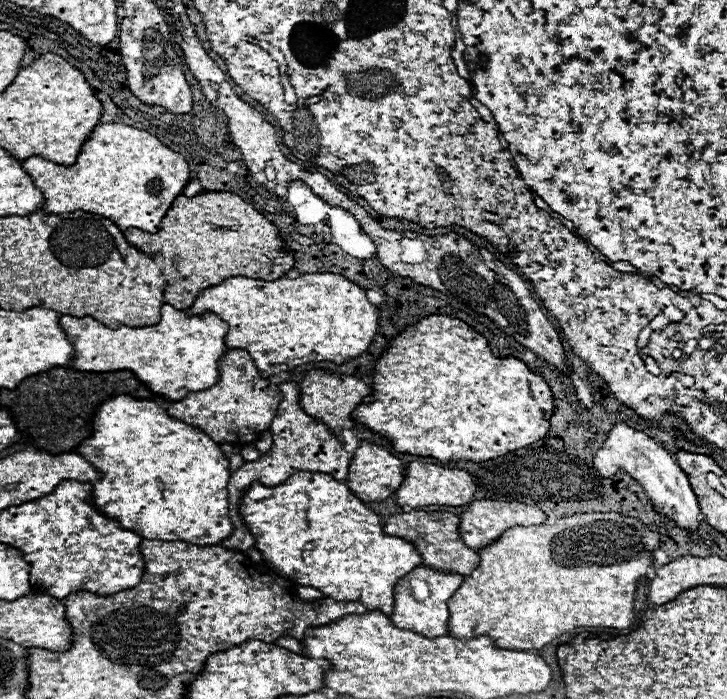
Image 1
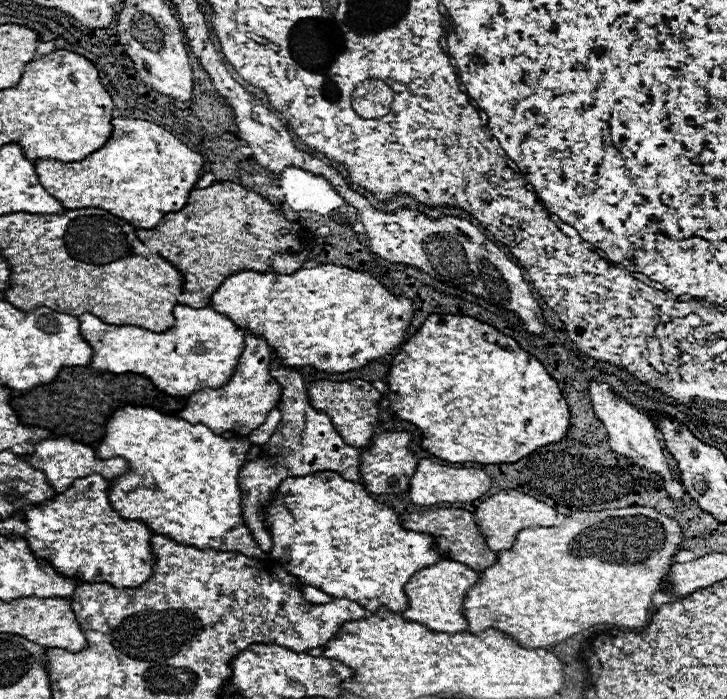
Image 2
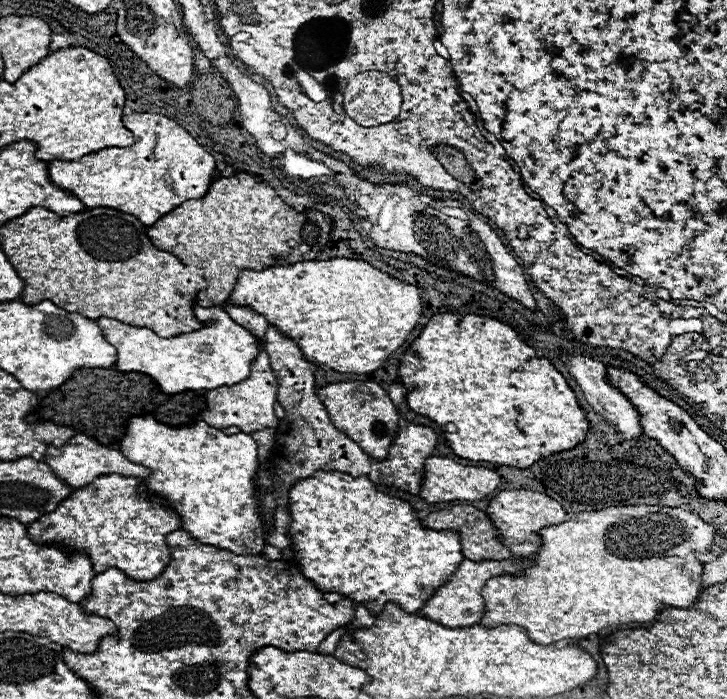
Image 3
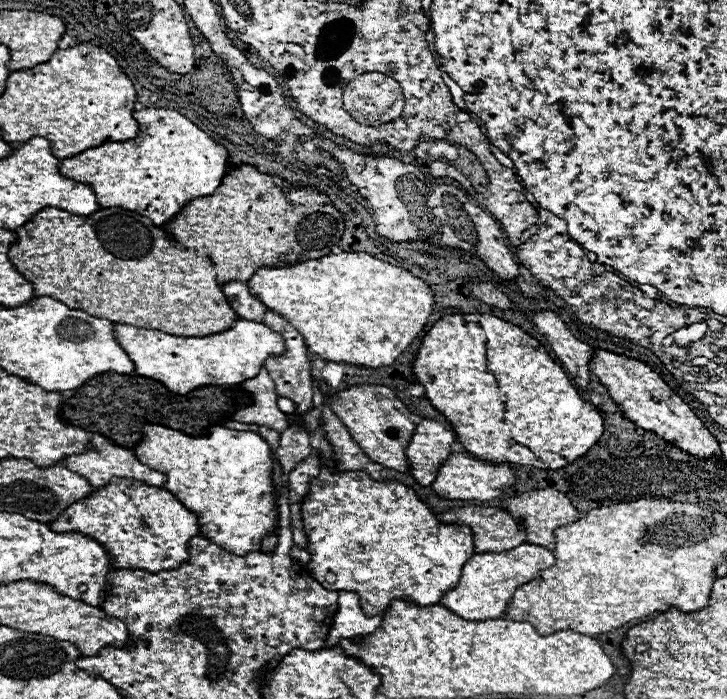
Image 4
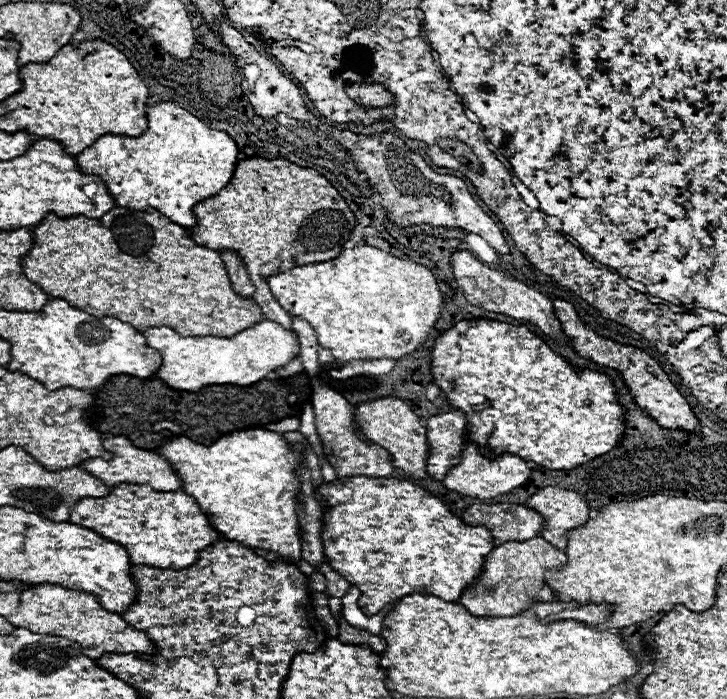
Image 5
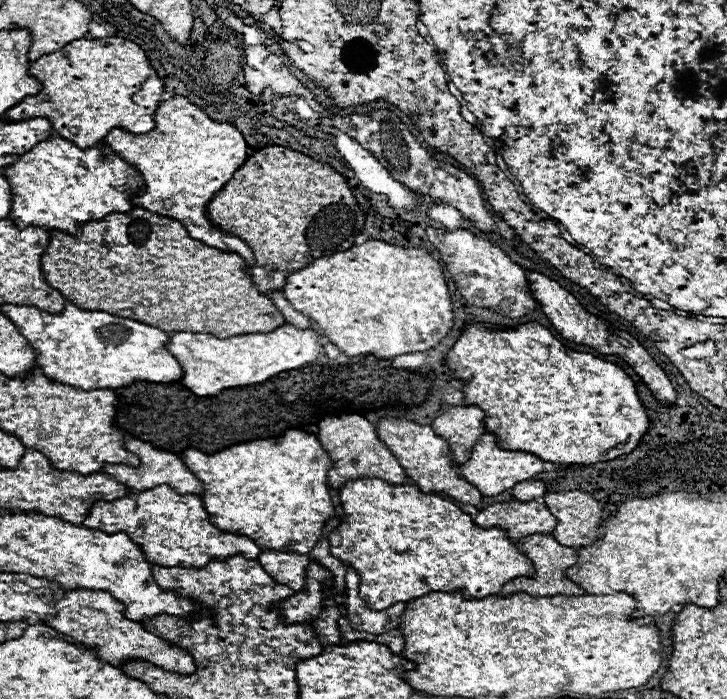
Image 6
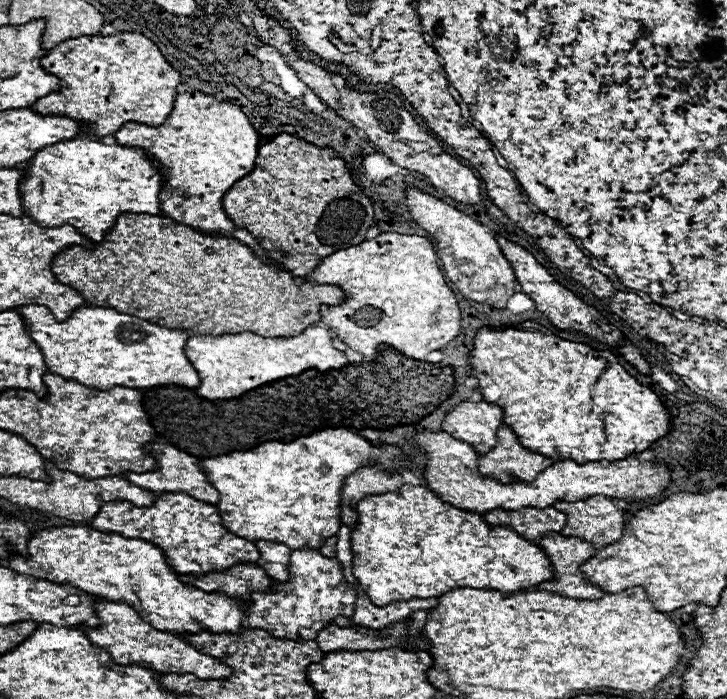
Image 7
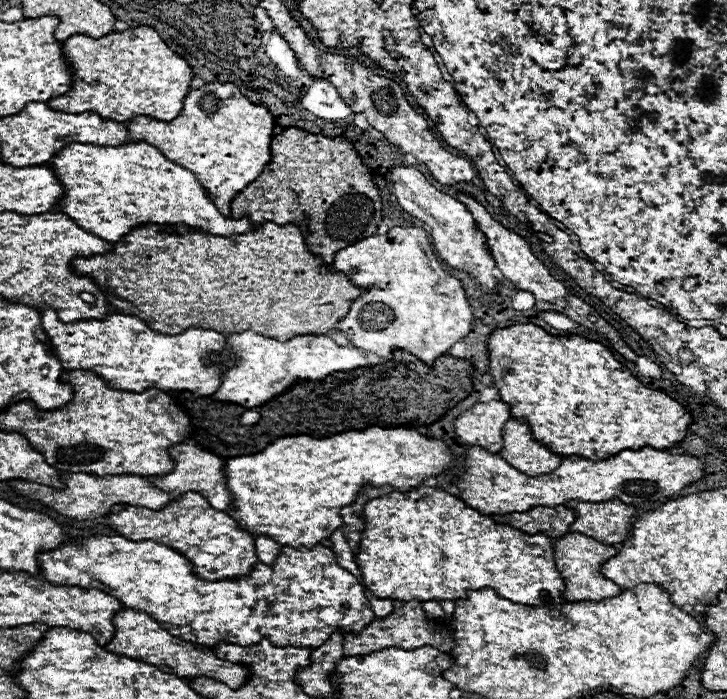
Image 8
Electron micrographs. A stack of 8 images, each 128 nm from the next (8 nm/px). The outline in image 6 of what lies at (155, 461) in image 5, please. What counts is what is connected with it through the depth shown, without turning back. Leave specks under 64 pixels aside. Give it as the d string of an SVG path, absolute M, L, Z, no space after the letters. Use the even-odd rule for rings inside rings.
M126 440L124 442L124 450L136 454L140 458L140 466L128 466L128 464L104 464L100 472L110 474L116 482L120 482L122 486L130 488L130 490L148 490L160 484L168 484L170 488L174 488L180 494L202 494L202 482L184 466L184 462L170 452L160 452L158 448L152 448L150 444L144 444L140 440Z

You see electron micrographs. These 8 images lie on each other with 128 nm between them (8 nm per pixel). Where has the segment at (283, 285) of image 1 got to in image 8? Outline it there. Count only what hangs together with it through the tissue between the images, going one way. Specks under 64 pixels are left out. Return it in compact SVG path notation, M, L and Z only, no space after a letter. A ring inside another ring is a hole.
M396 226L384 236L368 236L358 244L342 248L334 254L332 270L342 272L354 286L366 290L336 324L336 328L348 336L350 344L364 352L388 358L400 348L424 364L432 364L432 360L446 354L452 344L470 332L472 310L464 288L458 278L442 268L422 228Z

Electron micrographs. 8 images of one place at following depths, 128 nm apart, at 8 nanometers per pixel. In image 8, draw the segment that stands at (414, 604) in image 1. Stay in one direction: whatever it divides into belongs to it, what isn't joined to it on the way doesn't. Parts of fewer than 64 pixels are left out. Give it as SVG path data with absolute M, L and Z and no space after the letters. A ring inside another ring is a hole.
M570 532L570 534L554 540L554 548L556 548L556 566L558 566L558 570L564 578L564 586L566 586L562 596L568 602L582 602L582 600L600 602L604 598L612 598L622 592L622 588L618 588L616 584L612 584L612 580L608 580L600 574L602 560L608 560L616 554L614 546L606 546L606 544L596 542L594 538L584 536L584 534Z

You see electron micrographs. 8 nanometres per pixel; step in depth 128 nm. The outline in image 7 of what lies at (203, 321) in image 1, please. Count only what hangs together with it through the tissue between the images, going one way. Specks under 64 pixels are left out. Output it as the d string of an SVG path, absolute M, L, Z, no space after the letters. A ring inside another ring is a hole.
M308 326L298 336L258 336L252 332L224 334L224 336L190 336L186 342L186 358L198 372L200 386L198 396L216 400L220 396L240 396L240 392L250 392L260 384L280 380L284 376L294 376L308 368L342 368L348 364L346 356L332 346L332 336L328 328Z

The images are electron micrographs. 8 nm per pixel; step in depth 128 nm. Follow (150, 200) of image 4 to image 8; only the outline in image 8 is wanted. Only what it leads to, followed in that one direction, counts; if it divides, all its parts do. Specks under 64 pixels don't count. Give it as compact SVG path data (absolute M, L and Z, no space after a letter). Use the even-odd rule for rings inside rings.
M232 82L206 84L198 90L190 90L184 98L182 112L170 122L156 122L146 116L138 116L128 122L130 140L148 142L168 160L188 168L224 216L230 216L232 198L270 162L272 130L272 114L264 106L252 104L244 98Z

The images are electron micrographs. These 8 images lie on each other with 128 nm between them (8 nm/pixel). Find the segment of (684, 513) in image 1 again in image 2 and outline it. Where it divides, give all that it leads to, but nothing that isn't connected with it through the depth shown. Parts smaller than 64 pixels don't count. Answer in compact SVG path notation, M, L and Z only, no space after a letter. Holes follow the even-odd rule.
M592 382L590 384L590 398L592 398L592 408L596 412L596 416L602 420L602 424L606 426L608 430L608 444L610 444L610 450L616 452L618 456L624 456L628 460L632 460L636 466L644 468L646 472L654 472L654 474L660 474L662 480L664 480L664 490L666 494L672 498L672 500L684 500L684 486L682 482L674 476L674 472L670 470L670 464L666 462L666 456L662 452L662 446L660 446L660 438L656 434L656 428L654 424L644 416L640 414L634 406L630 406L628 402L620 400L620 398L614 398L612 390L608 384L598 384L598 382Z

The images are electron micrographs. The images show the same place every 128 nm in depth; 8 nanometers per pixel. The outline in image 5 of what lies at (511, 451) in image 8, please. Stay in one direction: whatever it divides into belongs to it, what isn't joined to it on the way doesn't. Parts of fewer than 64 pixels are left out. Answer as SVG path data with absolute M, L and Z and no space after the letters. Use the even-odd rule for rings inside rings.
M474 444L464 446L460 454L462 454L460 462L448 470L448 474L444 476L442 484L444 484L446 490L458 492L462 496L480 498L480 500L496 498L500 494L506 494L506 492L522 486L528 480L528 476L530 476L528 462L524 462L522 458L518 458L514 454L504 454L504 456L498 456L498 458L490 460L490 458L484 458Z

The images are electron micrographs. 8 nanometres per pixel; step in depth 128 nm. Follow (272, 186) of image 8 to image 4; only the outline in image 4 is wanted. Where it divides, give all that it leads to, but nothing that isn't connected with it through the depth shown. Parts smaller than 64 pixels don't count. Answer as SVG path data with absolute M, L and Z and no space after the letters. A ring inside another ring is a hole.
M238 166L226 172L220 188L212 196L196 198L188 202L170 222L164 224L164 230L188 250L194 250L200 256L208 256L218 270L218 286L224 286L232 280L250 280L254 272L262 266L290 266L294 262L318 260L328 256L334 246L338 246L344 234L344 218L330 204L330 198L312 188L286 188L284 180L278 176L268 176L258 172L254 166ZM266 310L264 324L268 324L274 332L278 332L284 338L284 346L286 346L286 350L284 350L282 356L268 356L268 360L266 360L268 374L272 376L272 380L276 384L276 394L282 396L282 398L290 398L296 404L294 416L302 418L308 410L314 408L314 404L312 404L312 376L310 376L312 364L308 360L304 338L300 336L300 332L296 332L296 328L292 328L292 324L288 324L282 316L278 316L272 310Z

